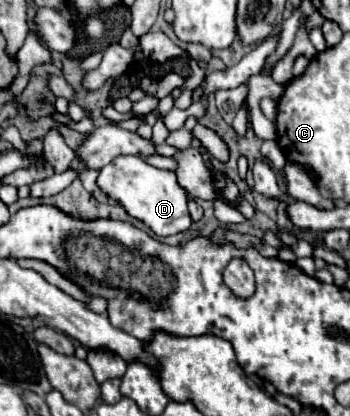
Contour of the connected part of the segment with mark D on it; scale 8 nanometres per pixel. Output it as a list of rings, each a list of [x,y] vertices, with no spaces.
[[[118,156],[106,164],[98,174],[98,188],[114,198],[130,216],[142,220],[156,236],[172,236],[190,228],[192,218],[186,202],[188,194],[180,188],[178,178],[170,170],[160,170],[140,156]]]

